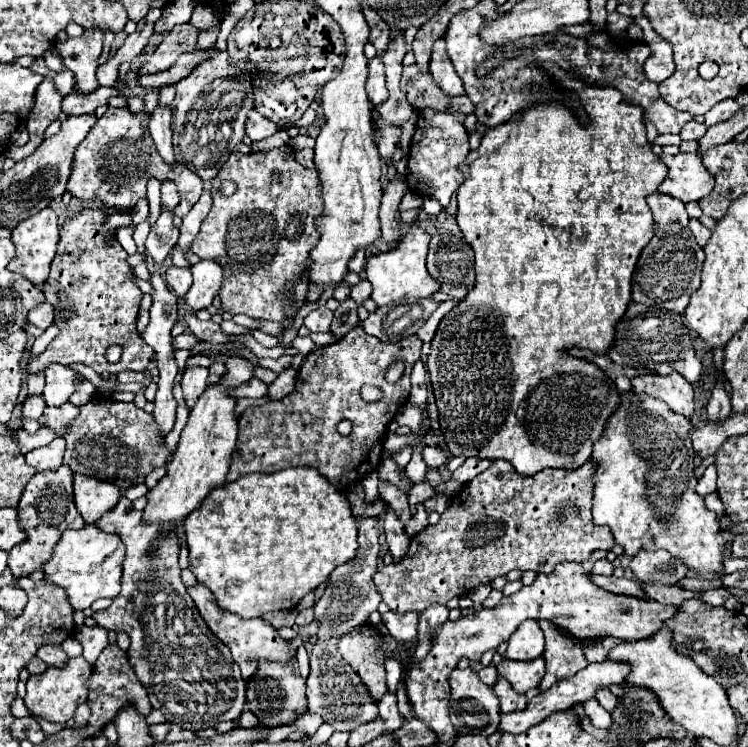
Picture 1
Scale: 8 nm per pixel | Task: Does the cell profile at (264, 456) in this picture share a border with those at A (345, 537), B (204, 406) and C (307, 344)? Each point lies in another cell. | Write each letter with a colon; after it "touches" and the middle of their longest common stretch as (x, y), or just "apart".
A: touches (289, 467)
B: touches (232, 452)
C: touches (311, 351)

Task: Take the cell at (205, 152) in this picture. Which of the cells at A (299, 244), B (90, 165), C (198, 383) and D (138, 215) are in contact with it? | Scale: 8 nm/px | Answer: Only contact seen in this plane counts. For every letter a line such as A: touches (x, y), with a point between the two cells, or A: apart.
A: touches (222, 166)
B: touches (190, 169)
C: apart
D: apart

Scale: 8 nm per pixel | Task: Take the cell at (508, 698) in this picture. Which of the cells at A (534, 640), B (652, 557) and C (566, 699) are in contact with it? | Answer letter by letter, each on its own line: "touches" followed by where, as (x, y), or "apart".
A: apart
B: apart
C: touches (516, 710)

